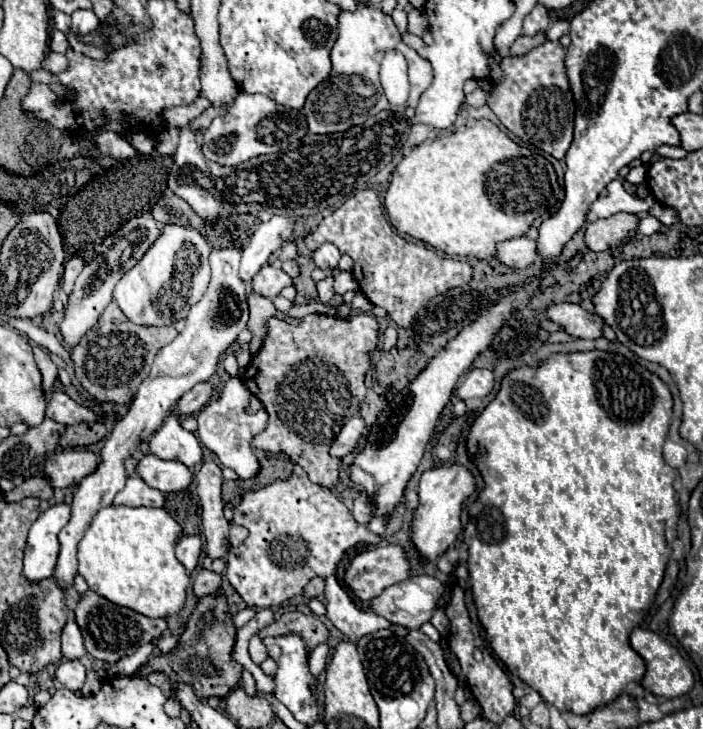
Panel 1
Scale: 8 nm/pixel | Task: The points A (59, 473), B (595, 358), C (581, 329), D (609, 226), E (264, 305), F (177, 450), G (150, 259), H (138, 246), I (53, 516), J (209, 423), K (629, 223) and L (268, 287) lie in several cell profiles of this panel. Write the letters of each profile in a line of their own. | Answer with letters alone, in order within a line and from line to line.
A
B
C
D K
E
F
G
H
I
J
L

